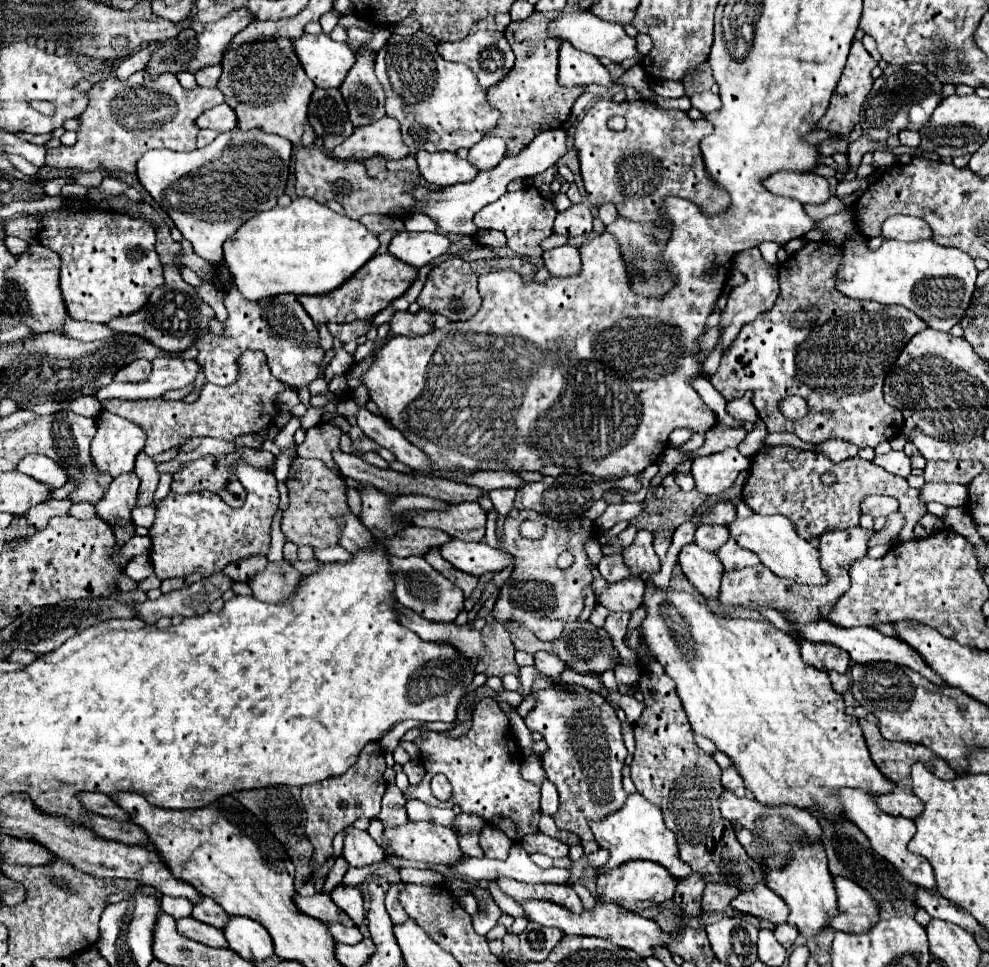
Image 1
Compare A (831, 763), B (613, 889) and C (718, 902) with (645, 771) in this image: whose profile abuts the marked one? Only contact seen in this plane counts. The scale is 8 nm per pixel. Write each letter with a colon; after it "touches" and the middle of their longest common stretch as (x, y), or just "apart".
A: touches (675, 691)
B: apart
C: touches (724, 882)

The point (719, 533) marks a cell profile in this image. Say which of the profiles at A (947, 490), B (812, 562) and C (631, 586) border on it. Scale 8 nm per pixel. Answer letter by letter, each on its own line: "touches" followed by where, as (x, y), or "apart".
A: apart
B: touches (728, 530)
C: apart

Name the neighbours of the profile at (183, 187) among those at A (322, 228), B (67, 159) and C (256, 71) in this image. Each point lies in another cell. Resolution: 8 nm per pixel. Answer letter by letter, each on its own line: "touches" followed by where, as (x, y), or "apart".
A: touches (241, 226)
B: touches (162, 148)
C: touches (267, 131)

